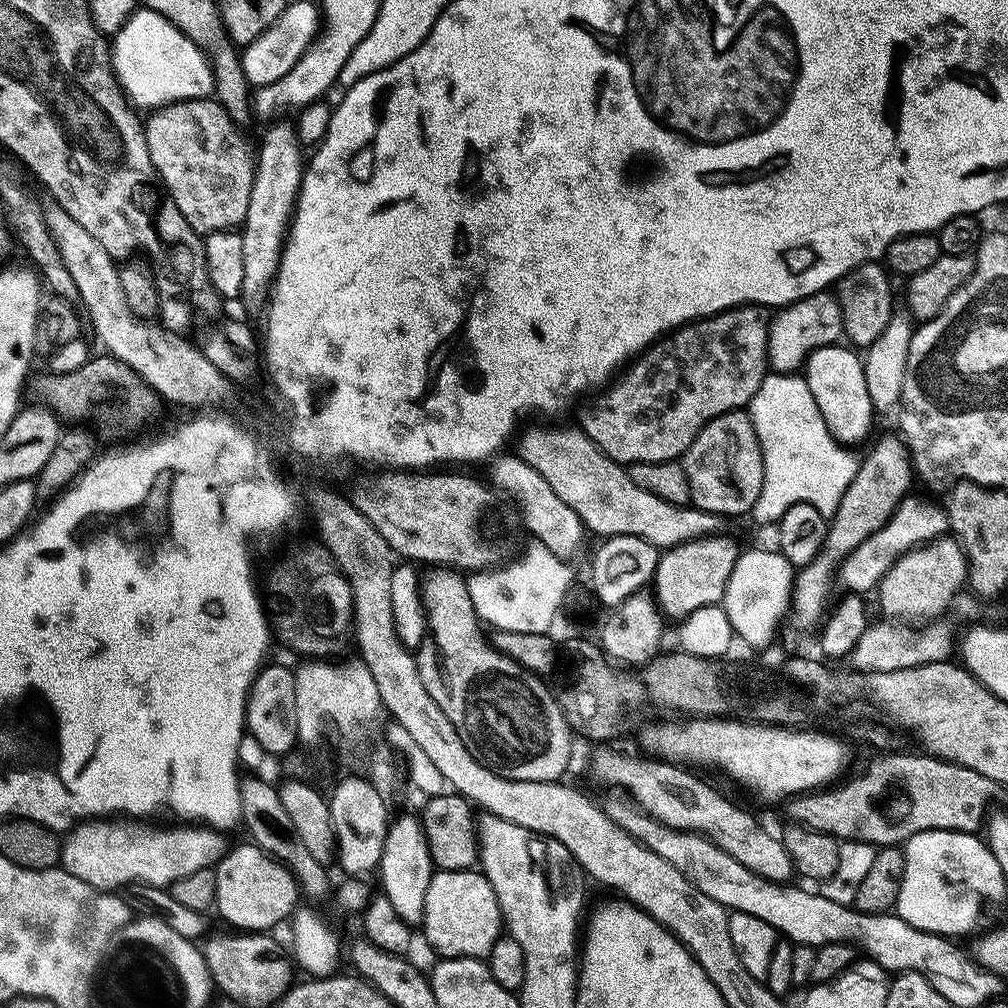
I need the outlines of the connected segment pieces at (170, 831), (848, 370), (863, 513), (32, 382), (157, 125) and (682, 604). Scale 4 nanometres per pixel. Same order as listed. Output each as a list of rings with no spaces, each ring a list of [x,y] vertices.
[[[108,818],[89,820],[67,833],[63,841],[62,867],[74,878],[82,878],[90,886],[111,893],[134,884],[149,884],[155,888],[171,889],[182,878],[190,878],[198,870],[206,870],[220,863],[225,855],[225,837],[207,826],[180,826],[184,828],[135,828],[132,822],[113,822]]]
[[[848,346],[819,348],[808,357],[806,365],[806,379],[810,393],[817,400],[818,410],[833,438],[845,446],[862,443],[871,434],[872,423],[878,420],[867,385],[865,361],[855,354]]]
[[[899,435],[882,437],[877,442],[876,449],[868,457],[863,457],[853,484],[846,490],[836,516],[830,520],[828,537],[818,558],[814,558],[810,566],[799,569],[795,577],[795,591],[792,593],[790,609],[790,622],[792,620],[794,631],[808,632],[816,623],[821,623],[825,615],[824,607],[828,604],[828,595],[832,592],[832,580],[834,584],[844,560],[851,552],[858,550],[862,542],[866,542],[888,525],[904,499],[913,491],[912,480],[914,481],[912,458],[908,445]]]
[[[102,354],[100,358],[89,359],[77,371],[48,376],[31,375],[27,382],[31,392],[45,407],[60,417],[66,424],[84,424],[106,400],[114,394],[114,400],[108,401],[96,414],[96,420],[108,438],[118,438],[132,434],[148,425],[164,407],[163,399],[145,382],[136,370],[119,362],[113,356]]]
[[[215,99],[206,100],[183,100],[180,104],[170,104],[166,108],[162,108],[151,113],[152,116],[146,120],[146,131],[148,133],[148,145],[150,146],[150,158],[156,167],[156,174],[159,183],[164,183],[168,187],[171,203],[178,206],[181,221],[187,227],[190,227],[198,233],[201,238],[212,236],[216,232],[231,232],[233,230],[243,229],[247,222],[247,214],[250,211],[251,192],[254,190],[255,178],[257,172],[257,157],[254,155],[254,148],[248,145],[248,140],[243,136],[241,125],[230,118],[228,111],[222,107]]]
[[[725,535],[704,537],[669,549],[660,559],[655,572],[654,596],[662,614],[681,622],[694,612],[723,603],[734,568],[742,555],[741,548]]]

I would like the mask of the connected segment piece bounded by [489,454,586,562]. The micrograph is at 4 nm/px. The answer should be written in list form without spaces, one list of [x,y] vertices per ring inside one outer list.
[[[508,455],[497,457],[491,465],[491,468],[493,467],[490,472],[491,479],[489,478],[491,485],[497,491],[515,499],[526,519],[525,529],[530,530],[533,539],[549,548],[558,559],[572,562],[584,548],[584,536],[586,537],[584,523],[580,521],[578,514],[574,514],[574,510],[570,510],[570,506],[566,506],[566,502],[547,485],[546,478],[543,478],[542,474],[534,470],[519,455]]]

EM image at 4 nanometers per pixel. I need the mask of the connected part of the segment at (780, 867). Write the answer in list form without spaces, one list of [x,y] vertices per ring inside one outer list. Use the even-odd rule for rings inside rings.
[[[600,746],[597,748],[600,749],[592,756],[592,776],[602,787],[606,788],[605,790],[619,790],[621,793],[627,794],[641,811],[648,816],[652,816],[668,828],[678,832],[698,833],[705,836],[715,842],[721,850],[732,856],[746,869],[765,880],[785,885],[791,881],[789,880],[790,878],[793,879],[795,877],[795,868],[793,863],[790,862],[790,856],[786,852],[783,841],[779,837],[774,838],[760,826],[752,815],[738,808],[714,787],[688,772],[690,771],[689,769],[675,766],[670,762],[659,762],[660,764],[658,764],[656,762],[648,763],[642,760],[635,760],[632,756],[623,756],[622,753],[615,752],[612,749],[615,747],[612,746]],[[690,803],[696,809],[704,810],[704,820],[694,820],[696,812]]]

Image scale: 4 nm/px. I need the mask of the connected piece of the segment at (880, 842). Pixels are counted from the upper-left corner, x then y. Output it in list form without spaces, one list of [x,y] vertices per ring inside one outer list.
[[[886,758],[890,760],[876,760],[864,773],[861,774],[857,780],[852,780],[849,784],[844,784],[841,788],[833,787],[831,790],[820,790],[815,794],[804,794],[799,798],[793,799],[792,804],[788,808],[789,821],[795,822],[797,825],[805,828],[813,828],[815,832],[823,832],[826,836],[834,836],[841,842],[845,841],[860,841],[862,843],[871,844],[877,849],[896,848],[907,844],[908,839],[912,836],[917,836],[923,832],[967,832],[969,834],[976,834],[985,827],[986,813],[984,814],[984,807],[987,806],[988,800],[992,800],[998,793],[998,785],[992,780],[987,780],[982,774],[978,774],[969,768],[963,768],[957,764],[947,764],[944,760],[937,760],[935,758],[923,758],[924,760],[896,760],[900,758]]]

